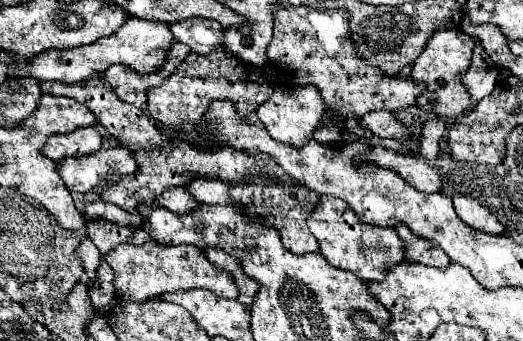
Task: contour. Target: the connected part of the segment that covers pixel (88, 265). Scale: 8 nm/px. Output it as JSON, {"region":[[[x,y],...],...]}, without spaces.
{"region":[[[85,237],[77,249],[77,257],[83,261],[83,271],[85,271],[85,279],[81,279],[81,283],[85,283],[87,287],[91,287],[97,279],[95,271],[101,263],[101,253],[99,249],[93,245],[93,241],[89,237]]]}

